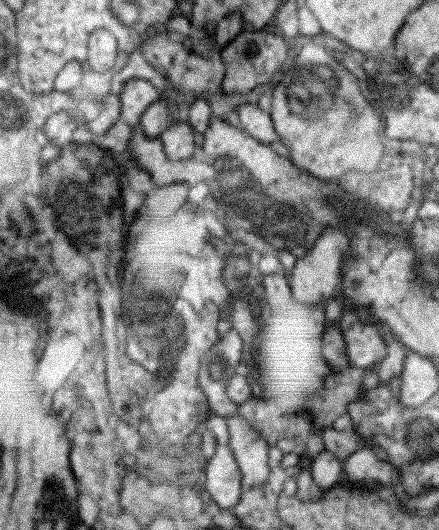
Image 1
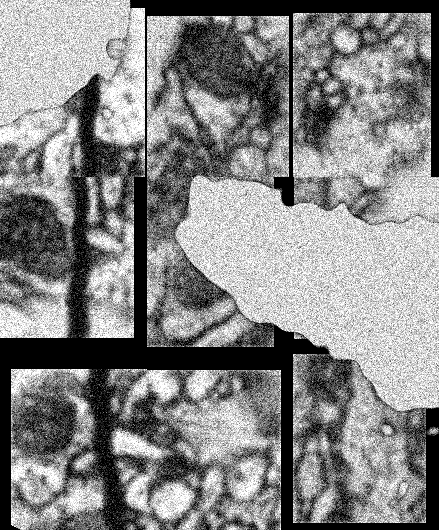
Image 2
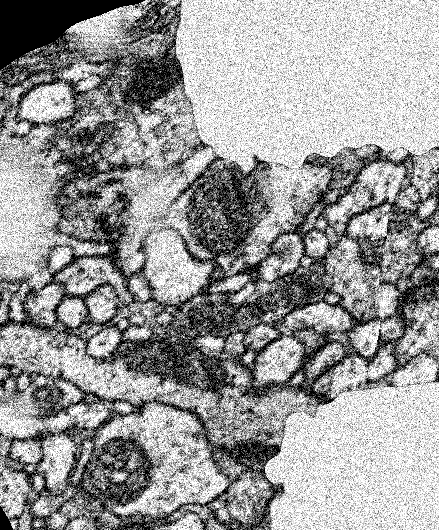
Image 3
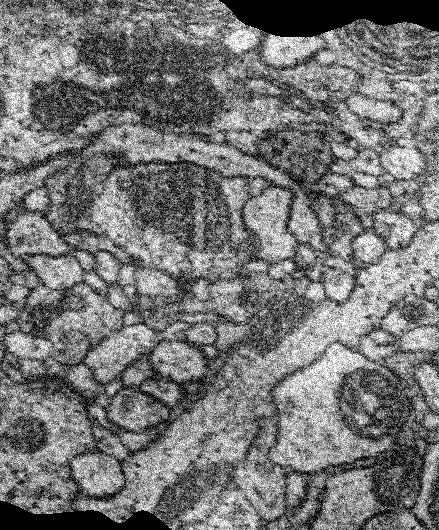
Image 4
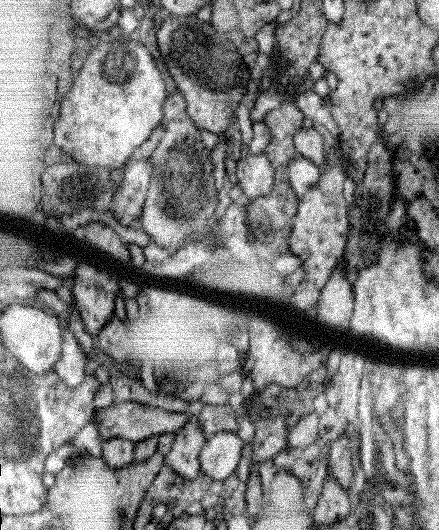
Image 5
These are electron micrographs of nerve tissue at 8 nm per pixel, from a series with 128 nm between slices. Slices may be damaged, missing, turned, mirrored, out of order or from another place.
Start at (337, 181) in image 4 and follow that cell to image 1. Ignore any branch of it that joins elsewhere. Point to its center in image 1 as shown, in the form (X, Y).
(110, 113)

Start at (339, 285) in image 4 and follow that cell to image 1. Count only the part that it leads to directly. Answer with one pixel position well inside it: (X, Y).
(199, 111)

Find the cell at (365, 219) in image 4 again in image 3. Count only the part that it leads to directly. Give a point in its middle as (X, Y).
(78, 278)

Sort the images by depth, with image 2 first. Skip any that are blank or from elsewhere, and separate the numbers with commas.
2, 5, 1, 3, 4

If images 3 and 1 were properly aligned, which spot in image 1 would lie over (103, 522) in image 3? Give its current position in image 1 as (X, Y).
(344, 55)

